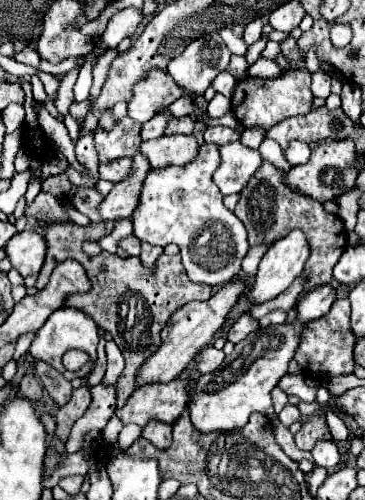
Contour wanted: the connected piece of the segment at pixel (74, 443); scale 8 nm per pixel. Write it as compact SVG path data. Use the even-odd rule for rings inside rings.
M93 386L93 402L89 410L75 422L71 438L67 442L67 452L73 454L83 448L84 437L89 430L103 430L109 418L115 414L115 386Z

